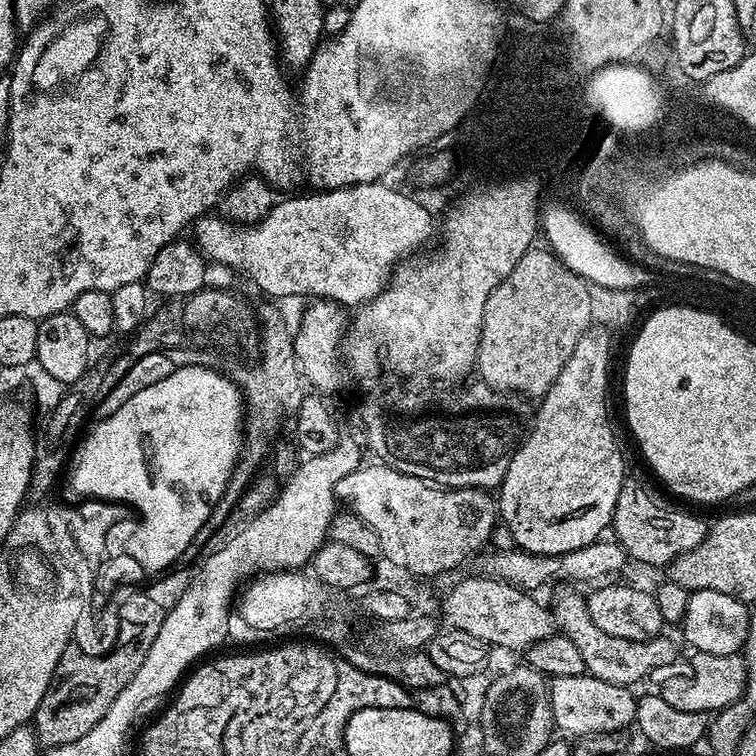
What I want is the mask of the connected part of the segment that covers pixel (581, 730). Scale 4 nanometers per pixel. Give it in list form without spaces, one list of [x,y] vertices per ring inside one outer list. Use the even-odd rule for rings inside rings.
[[[587,674],[574,678],[551,677],[548,685],[550,694],[550,710],[552,723],[569,737],[591,738],[601,734],[612,734],[615,728],[633,727],[636,719],[637,697],[632,696],[633,689],[623,684],[602,682],[602,678],[594,678]]]

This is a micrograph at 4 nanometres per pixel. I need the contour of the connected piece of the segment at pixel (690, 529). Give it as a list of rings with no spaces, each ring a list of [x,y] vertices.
[[[632,478],[625,479],[610,525],[611,531],[616,531],[616,542],[624,547],[631,559],[633,556],[640,564],[649,564],[652,568],[661,567],[660,569],[672,564],[674,558],[678,558],[686,550],[694,550],[698,542],[708,537],[709,527],[709,521],[704,521],[692,512],[679,512],[676,508],[659,504],[642,485],[635,484]]]

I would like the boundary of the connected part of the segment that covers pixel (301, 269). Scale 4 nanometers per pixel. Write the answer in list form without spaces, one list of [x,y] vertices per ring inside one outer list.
[[[377,182],[374,184],[352,184],[348,188],[329,188],[327,190],[316,190],[313,196],[292,196],[289,200],[277,199],[272,209],[264,215],[261,220],[254,224],[237,224],[235,220],[225,220],[219,214],[205,214],[195,221],[196,237],[194,243],[203,254],[205,261],[221,264],[224,268],[233,268],[241,272],[248,280],[253,280],[268,296],[308,296],[307,298],[319,298],[321,300],[334,300],[341,306],[359,306],[374,299],[388,282],[394,269],[405,258],[411,257],[432,236],[432,216],[412,196],[399,192],[396,188],[384,184],[388,182]]]

